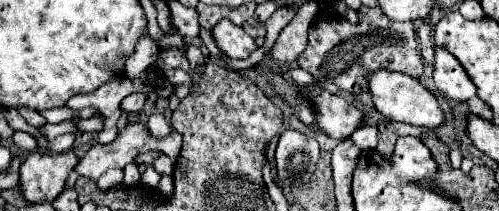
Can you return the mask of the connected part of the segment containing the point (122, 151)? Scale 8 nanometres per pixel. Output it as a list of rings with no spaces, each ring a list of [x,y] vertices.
[[[129,124],[123,132],[117,134],[117,138],[115,138],[111,144],[95,144],[95,146],[85,154],[85,158],[81,158],[81,160],[77,162],[75,172],[77,172],[79,176],[89,178],[89,180],[99,180],[107,170],[113,170],[113,168],[115,168],[115,170],[121,170],[121,168],[125,168],[129,162],[133,162],[139,154],[149,152],[149,150],[161,150],[161,152],[167,154],[171,160],[175,160],[175,158],[181,154],[181,134],[173,132],[173,134],[165,136],[165,138],[157,140],[157,138],[153,138],[153,136],[149,134],[149,130],[147,130],[143,124]]]

